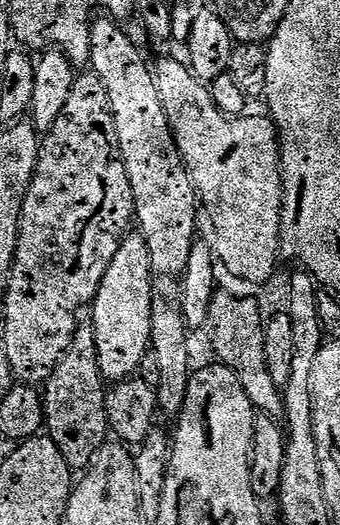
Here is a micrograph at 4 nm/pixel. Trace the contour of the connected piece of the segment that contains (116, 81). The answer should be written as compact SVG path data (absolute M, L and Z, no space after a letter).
M110 16L95 17L90 32L90 57L93 73L100 76L104 88L108 92L110 112L114 115L116 132L118 133L118 148L130 177L130 187L134 193L133 209L138 209L140 232L148 244L150 253L150 269L155 275L176 274L182 276L188 268L189 252L192 251L196 239L194 229L197 228L198 210L200 211L200 195L194 180L182 160L182 153L170 130L170 121L166 115L164 104L158 95L158 84L152 66L142 59L138 46L121 30L119 23Z

